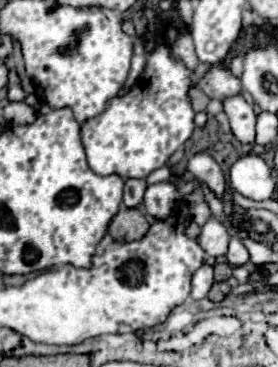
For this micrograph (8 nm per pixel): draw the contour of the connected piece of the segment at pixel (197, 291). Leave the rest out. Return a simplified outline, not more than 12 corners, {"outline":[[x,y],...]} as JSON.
{"outline":[[210,264],[192,276],[192,298],[206,298],[214,284]]}

